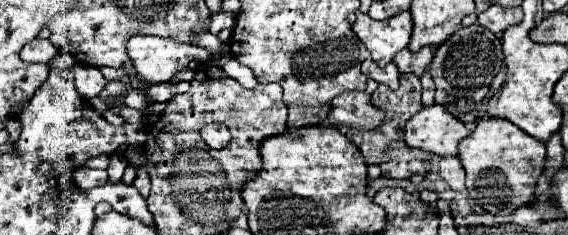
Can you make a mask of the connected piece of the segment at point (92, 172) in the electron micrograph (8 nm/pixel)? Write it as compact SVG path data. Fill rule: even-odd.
M95 168L75 170L75 184L79 188L95 188L95 186L103 186L105 182L107 182L107 170L95 170Z

